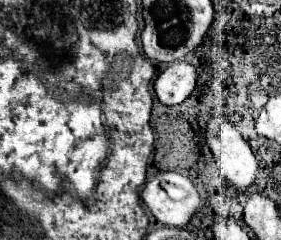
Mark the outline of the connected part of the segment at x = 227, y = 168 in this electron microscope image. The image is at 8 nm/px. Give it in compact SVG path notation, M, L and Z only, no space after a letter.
M218 115L208 121L206 141L214 153L214 159L218 161L220 169L232 185L254 183L258 161L248 141L228 119L228 115Z

